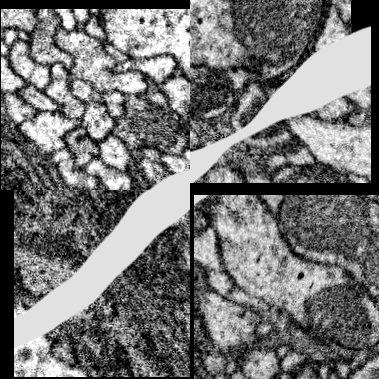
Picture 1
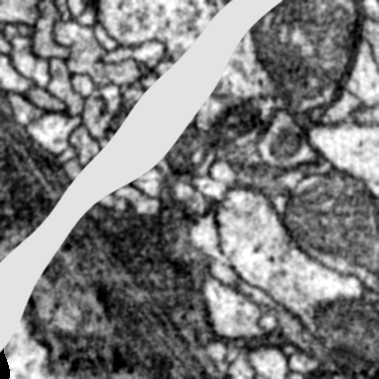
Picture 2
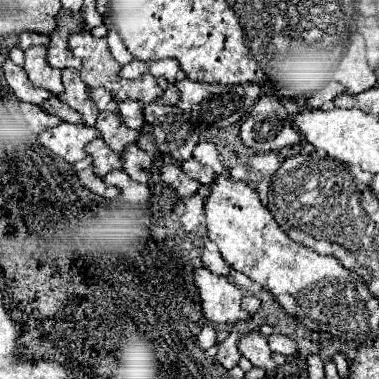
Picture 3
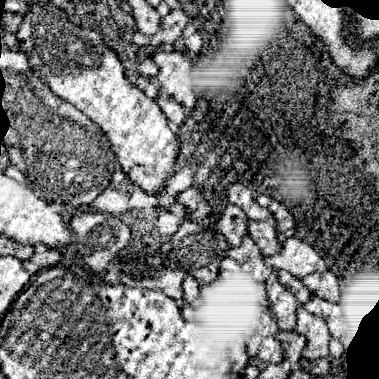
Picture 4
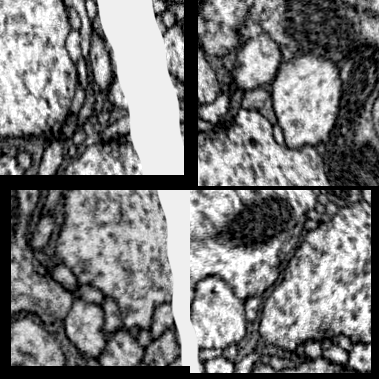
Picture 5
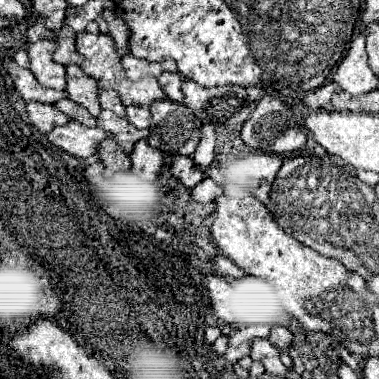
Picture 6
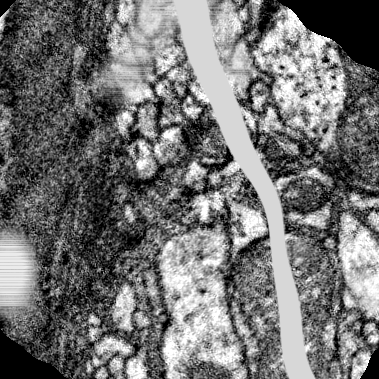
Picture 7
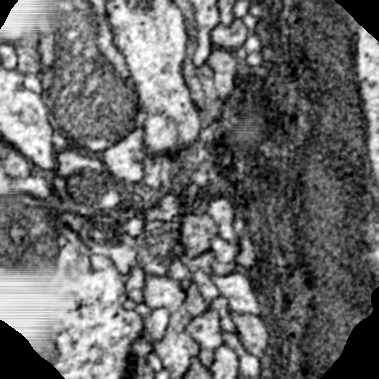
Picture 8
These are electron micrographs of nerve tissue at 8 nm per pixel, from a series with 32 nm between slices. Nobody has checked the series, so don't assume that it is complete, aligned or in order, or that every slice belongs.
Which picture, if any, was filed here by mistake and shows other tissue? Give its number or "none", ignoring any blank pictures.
5

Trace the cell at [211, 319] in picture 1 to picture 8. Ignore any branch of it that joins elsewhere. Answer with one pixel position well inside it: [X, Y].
[225, 66]

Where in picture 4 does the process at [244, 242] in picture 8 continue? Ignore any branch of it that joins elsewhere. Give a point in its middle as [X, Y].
[285, 219]

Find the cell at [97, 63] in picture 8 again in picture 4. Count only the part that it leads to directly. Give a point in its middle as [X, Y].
[67, 160]

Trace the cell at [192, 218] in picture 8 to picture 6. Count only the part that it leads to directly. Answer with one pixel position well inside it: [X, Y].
[146, 163]

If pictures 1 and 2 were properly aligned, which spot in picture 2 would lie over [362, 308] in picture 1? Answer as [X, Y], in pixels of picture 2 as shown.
[378, 318]

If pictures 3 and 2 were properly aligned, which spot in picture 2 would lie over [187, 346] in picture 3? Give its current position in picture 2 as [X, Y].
[200, 358]

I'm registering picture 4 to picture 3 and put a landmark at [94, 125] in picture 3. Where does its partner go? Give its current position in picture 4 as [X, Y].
[273, 269]

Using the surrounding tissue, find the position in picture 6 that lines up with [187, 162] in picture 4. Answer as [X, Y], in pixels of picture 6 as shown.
[196, 216]

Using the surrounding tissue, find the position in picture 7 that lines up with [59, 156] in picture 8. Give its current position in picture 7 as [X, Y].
[333, 228]

